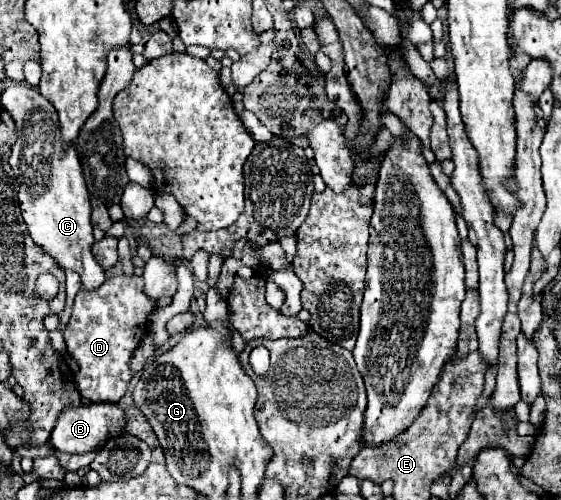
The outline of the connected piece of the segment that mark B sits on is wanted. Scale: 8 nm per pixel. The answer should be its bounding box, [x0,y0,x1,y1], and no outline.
[48,404,126,454]

